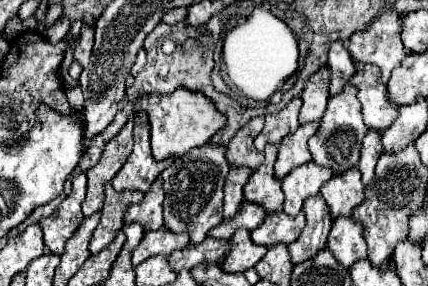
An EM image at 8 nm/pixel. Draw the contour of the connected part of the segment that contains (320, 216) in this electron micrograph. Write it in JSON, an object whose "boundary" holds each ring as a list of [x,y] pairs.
{"boundary":[[[320,193],[304,201],[304,213],[306,213],[306,227],[298,235],[298,239],[288,245],[292,263],[308,261],[320,249],[324,249],[326,237],[332,227],[332,215],[328,211],[328,205],[324,205],[324,199]]]}

